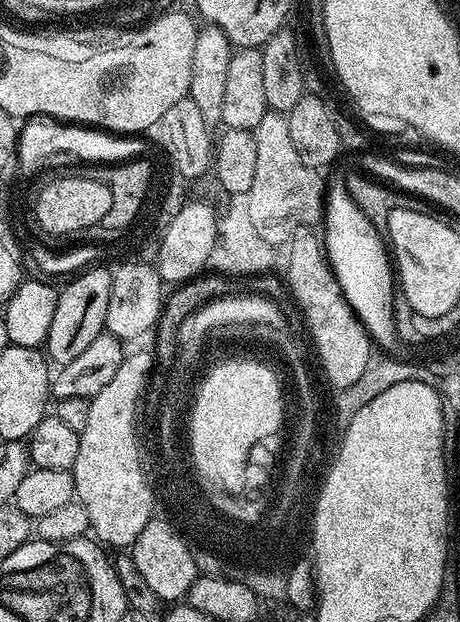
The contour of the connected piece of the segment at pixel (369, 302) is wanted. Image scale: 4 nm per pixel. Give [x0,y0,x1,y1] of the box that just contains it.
[322,183,402,355]

